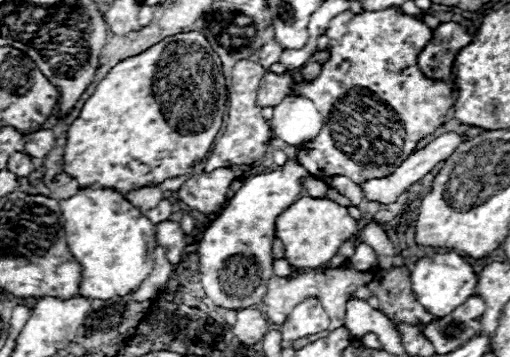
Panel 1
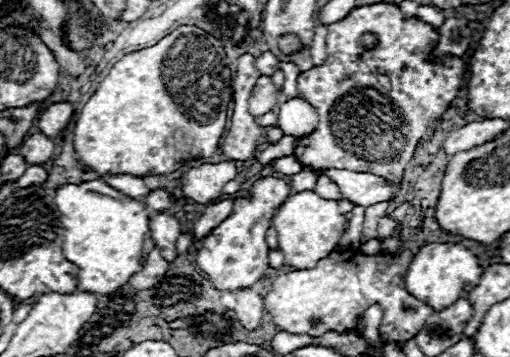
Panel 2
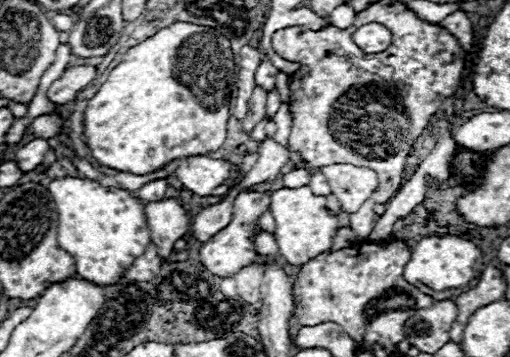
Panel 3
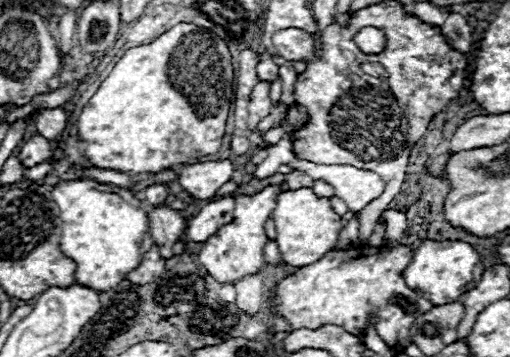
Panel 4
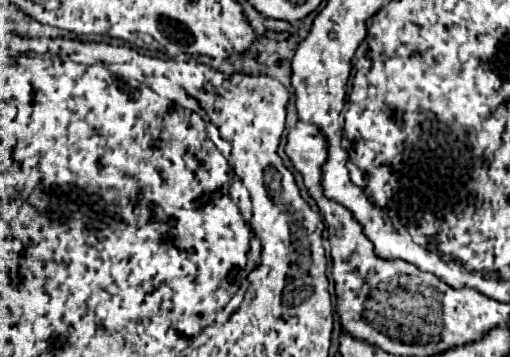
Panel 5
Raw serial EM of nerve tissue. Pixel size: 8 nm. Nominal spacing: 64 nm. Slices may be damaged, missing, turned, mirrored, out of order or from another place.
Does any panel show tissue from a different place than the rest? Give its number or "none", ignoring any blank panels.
5

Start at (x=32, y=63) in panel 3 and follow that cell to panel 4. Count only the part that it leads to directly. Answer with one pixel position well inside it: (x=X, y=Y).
(x=20, y=53)

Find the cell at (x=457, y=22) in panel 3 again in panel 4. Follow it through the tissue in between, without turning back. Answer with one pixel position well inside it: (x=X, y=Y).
(x=459, y=34)

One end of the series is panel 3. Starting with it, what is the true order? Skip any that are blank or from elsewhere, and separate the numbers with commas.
3, 4, 2, 1

